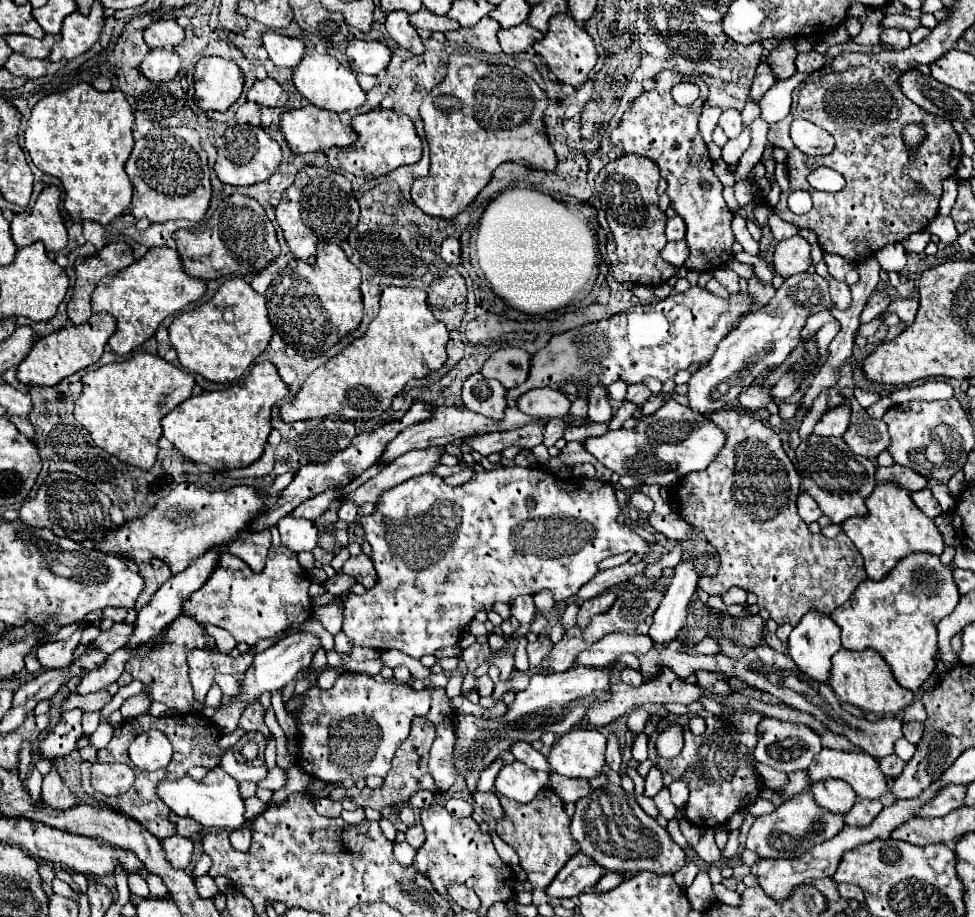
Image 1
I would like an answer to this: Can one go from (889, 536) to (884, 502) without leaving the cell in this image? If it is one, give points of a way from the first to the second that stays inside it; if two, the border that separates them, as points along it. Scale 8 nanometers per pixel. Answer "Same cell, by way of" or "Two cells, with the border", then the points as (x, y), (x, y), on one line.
Same cell, by way of (885, 519)

